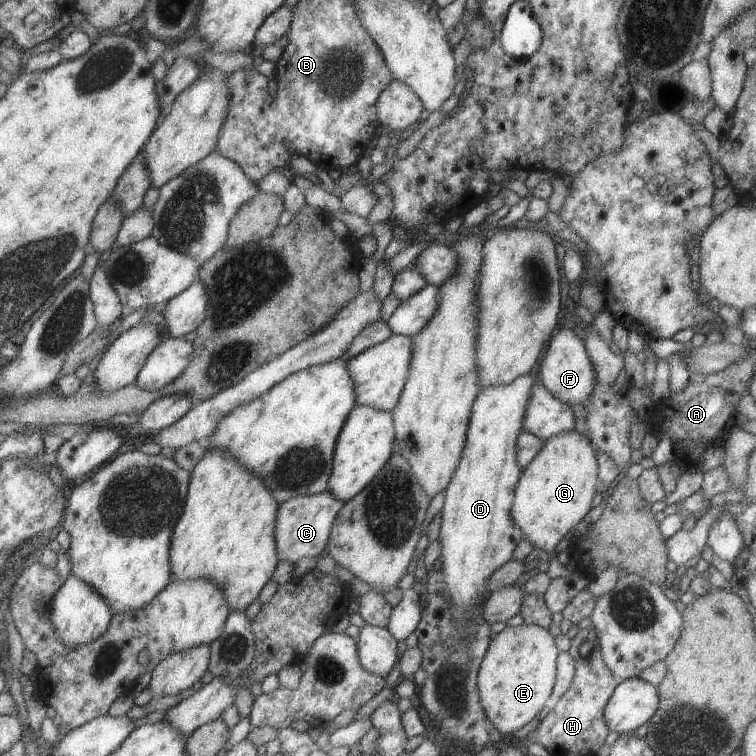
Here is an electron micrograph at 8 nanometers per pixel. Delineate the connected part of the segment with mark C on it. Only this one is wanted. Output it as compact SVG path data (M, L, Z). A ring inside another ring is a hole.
M328 491L317 495L298 495L279 503L273 527L276 555L293 566L300 558L315 558L324 554L331 524L343 503Z

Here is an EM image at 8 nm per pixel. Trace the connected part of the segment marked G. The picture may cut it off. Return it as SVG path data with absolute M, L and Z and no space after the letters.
M574 429L543 441L532 462L521 472L515 486L510 518L536 548L552 556L557 541L570 533L590 510L598 481L596 452L590 440Z

